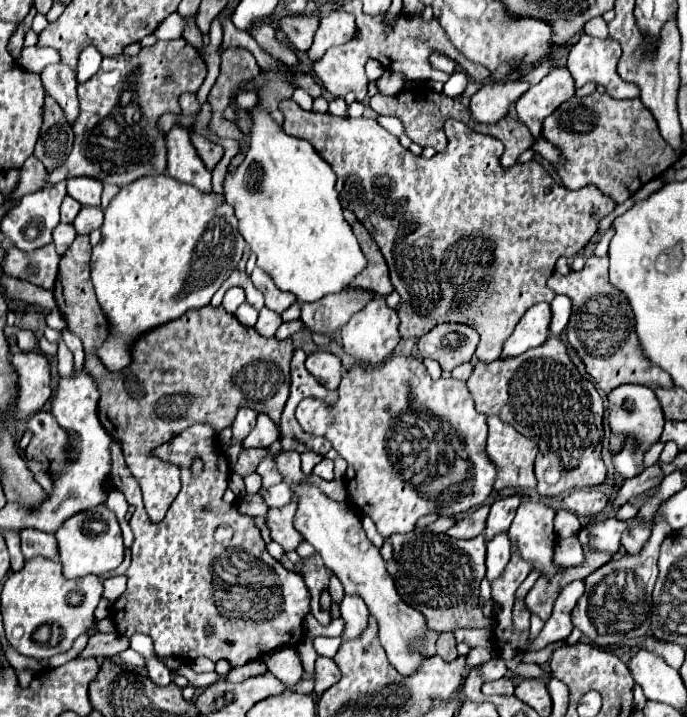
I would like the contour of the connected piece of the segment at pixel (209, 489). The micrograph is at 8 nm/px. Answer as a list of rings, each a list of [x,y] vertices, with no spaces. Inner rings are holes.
[[[193,424],[181,434],[177,434],[167,444],[155,448],[155,456],[165,462],[181,466],[181,492],[171,504],[163,522],[155,524],[149,520],[143,503],[141,488],[133,474],[129,472],[119,442],[111,444],[111,472],[109,478],[115,478],[115,488],[125,494],[125,500],[135,506],[131,528],[135,534],[131,550],[131,566],[125,572],[127,590],[115,602],[115,624],[121,634],[127,638],[135,632],[151,636],[157,656],[177,656],[193,662],[197,656],[205,656],[211,662],[227,660],[233,668],[243,666],[251,660],[257,660],[287,642],[293,644],[295,638],[303,634],[303,620],[309,614],[309,590],[303,578],[291,570],[285,570],[277,560],[265,550],[265,542],[259,530],[253,524],[251,516],[241,516],[235,504],[225,504],[219,498],[219,478],[229,478],[229,462],[219,450],[217,454],[217,432],[209,424]],[[203,458],[203,474],[191,474],[191,462]],[[205,624],[213,624],[213,636],[205,638]]]

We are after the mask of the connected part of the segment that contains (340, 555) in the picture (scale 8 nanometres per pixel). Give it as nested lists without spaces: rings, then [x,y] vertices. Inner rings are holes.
[[[309,482],[291,484],[291,488],[293,488],[293,500],[297,502],[297,514],[293,518],[295,530],[303,536],[305,542],[309,542],[315,548],[315,552],[321,554],[325,566],[345,586],[345,592],[359,594],[365,600],[369,612],[379,622],[379,640],[387,652],[389,662],[401,674],[407,674],[407,676],[413,674],[425,658],[415,648],[413,648],[413,652],[409,652],[409,644],[415,646],[417,634],[427,632],[425,618],[421,612],[413,610],[399,598],[395,584],[393,584],[391,576],[387,574],[385,560],[381,558],[379,550],[365,536],[359,516],[347,502],[329,500],[317,486],[313,486]]]

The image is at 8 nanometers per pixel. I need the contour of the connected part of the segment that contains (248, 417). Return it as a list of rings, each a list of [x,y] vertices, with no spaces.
[[[239,408],[231,428],[233,428],[233,440],[235,442],[241,442],[255,426],[255,420],[257,420],[257,412],[251,410],[251,408]]]

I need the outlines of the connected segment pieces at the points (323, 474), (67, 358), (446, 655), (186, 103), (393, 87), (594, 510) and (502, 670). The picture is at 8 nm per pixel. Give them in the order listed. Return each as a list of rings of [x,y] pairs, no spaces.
[[[323,458],[323,460],[313,468],[313,474],[319,476],[319,478],[333,478],[333,460]]]
[[[59,340],[57,344],[59,344],[59,350],[57,350],[57,358],[59,358],[59,374],[71,376],[71,374],[73,374],[73,354],[71,354],[71,350],[65,346],[63,340]]]
[[[447,632],[447,634],[439,634],[439,640],[437,640],[437,654],[445,660],[445,662],[453,662],[459,654],[455,650],[457,642],[455,642],[455,636],[453,632]]]
[[[189,92],[179,96],[179,106],[181,106],[183,114],[197,114],[201,110],[201,104],[197,102],[197,96],[189,94]]]
[[[385,70],[383,76],[377,80],[379,92],[389,94],[389,96],[401,92],[405,86],[407,86],[407,78],[403,74],[397,74],[397,72],[391,72],[391,70]]]
[[[597,488],[573,490],[563,498],[563,504],[569,512],[577,516],[595,516],[601,514],[607,506],[607,496]]]
[[[493,658],[493,660],[489,660],[489,662],[483,664],[481,674],[483,674],[483,678],[487,682],[489,680],[499,680],[499,678],[503,678],[507,674],[507,666],[505,666],[505,662],[501,658]]]

